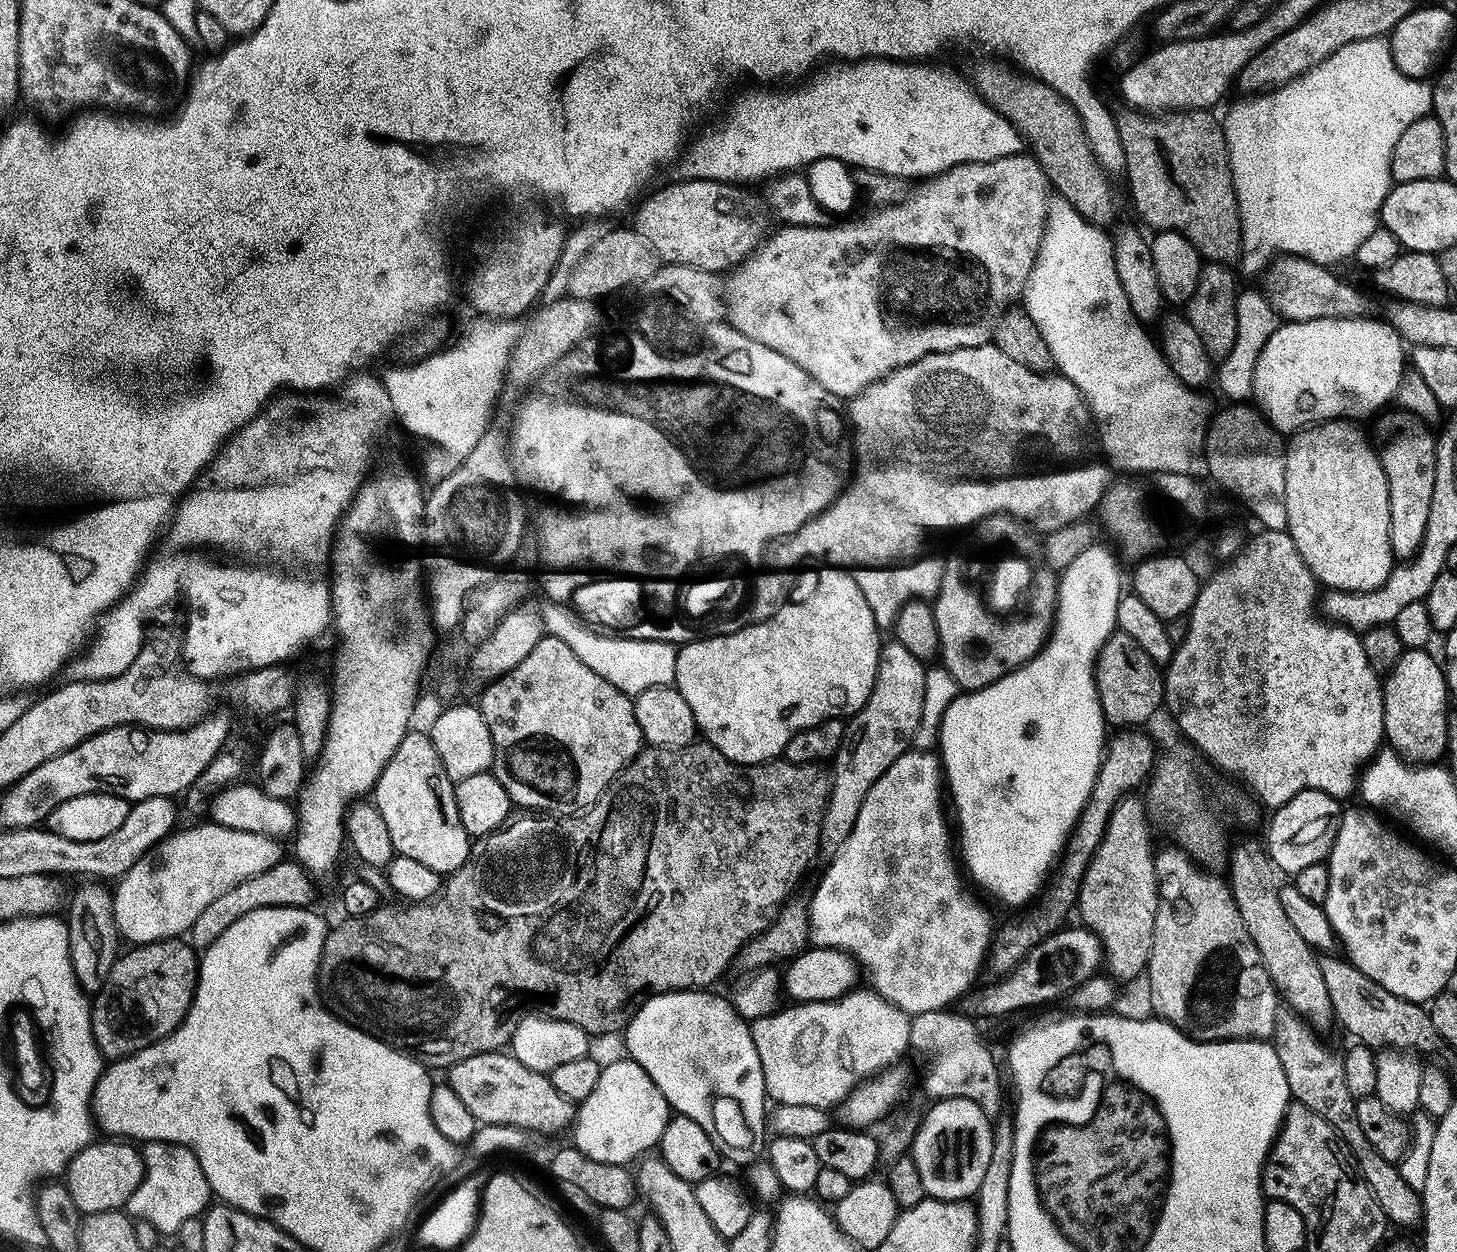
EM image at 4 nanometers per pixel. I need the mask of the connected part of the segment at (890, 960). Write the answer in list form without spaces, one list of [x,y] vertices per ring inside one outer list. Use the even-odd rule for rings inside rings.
[[[909,750],[903,752],[870,786],[866,798],[862,802],[862,810],[858,810],[858,818],[850,830],[850,834],[835,849],[832,861],[828,864],[828,869],[824,872],[824,877],[820,880],[820,885],[816,888],[816,893],[812,896],[812,904],[807,905],[808,909],[808,939],[817,948],[836,948],[840,952],[851,955],[857,965],[868,975],[871,987],[883,1000],[890,1001],[895,1008],[900,1008],[908,1013],[909,1017],[922,1014],[924,1011],[938,1011],[947,1009],[951,1000],[959,1001],[973,987],[972,979],[980,972],[980,967],[984,964],[984,955],[993,947],[994,923],[992,916],[964,889],[964,884],[960,881],[962,877],[961,869],[958,867],[957,857],[954,855],[954,836],[948,833],[948,820],[944,817],[946,812],[946,796],[942,789],[946,781],[942,775],[939,755],[928,750]]]

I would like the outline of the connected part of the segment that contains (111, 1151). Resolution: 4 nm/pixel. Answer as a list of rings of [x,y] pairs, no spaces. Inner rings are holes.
[[[96,1140],[87,1144],[68,1161],[68,1167],[64,1171],[68,1194],[79,1213],[85,1215],[121,1209],[136,1191],[145,1174],[142,1155],[137,1147],[122,1140],[105,1141]]]

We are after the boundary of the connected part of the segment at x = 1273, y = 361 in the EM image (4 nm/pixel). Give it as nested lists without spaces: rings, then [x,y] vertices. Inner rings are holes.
[[[1366,316],[1318,318],[1279,325],[1258,354],[1252,384],[1259,411],[1278,433],[1295,434],[1302,428],[1323,424],[1325,420],[1368,416],[1378,411],[1387,400],[1396,400],[1396,391],[1406,375],[1406,345],[1392,324],[1376,319]]]

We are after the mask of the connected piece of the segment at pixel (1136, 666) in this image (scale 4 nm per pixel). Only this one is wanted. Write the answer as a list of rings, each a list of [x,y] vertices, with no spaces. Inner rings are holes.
[[[1113,632],[1112,637],[1096,653],[1094,675],[1096,693],[1104,711],[1104,719],[1109,725],[1117,724],[1117,729],[1132,730],[1144,726],[1140,724],[1146,723],[1156,711],[1161,711],[1164,702],[1161,669],[1124,632]]]

